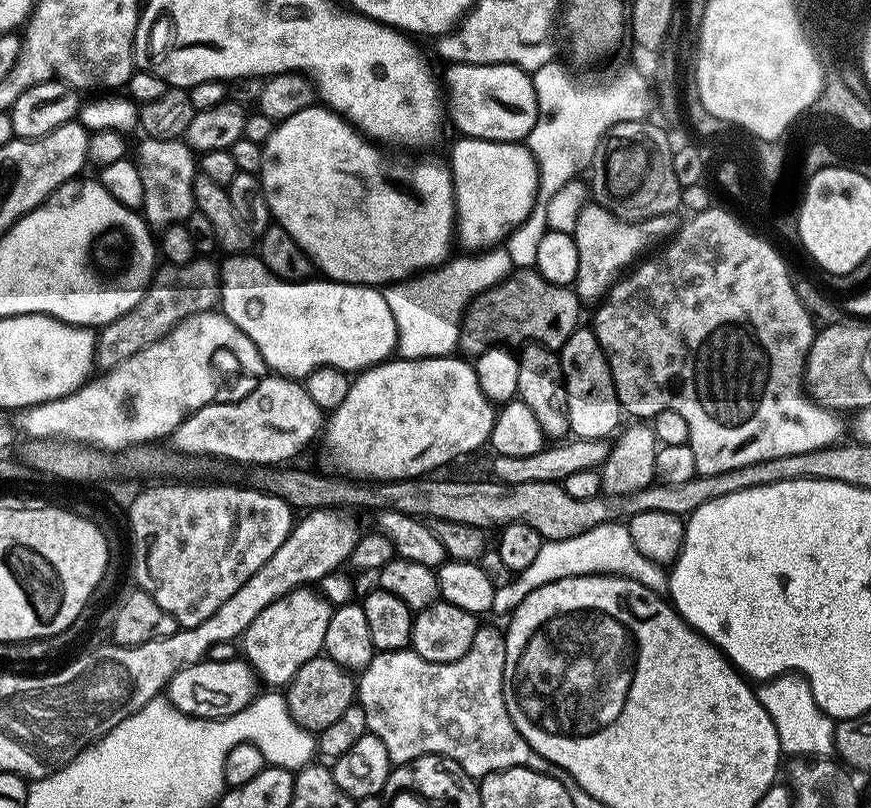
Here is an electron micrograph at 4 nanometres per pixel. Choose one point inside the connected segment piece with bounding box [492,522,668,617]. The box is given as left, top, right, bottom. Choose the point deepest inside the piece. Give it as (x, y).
(607, 550)

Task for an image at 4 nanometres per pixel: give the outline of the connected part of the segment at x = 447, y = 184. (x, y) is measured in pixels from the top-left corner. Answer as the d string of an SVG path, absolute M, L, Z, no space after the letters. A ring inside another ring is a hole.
M313 106L306 110L298 110L298 114L290 114L290 118L279 121L273 127L270 138L263 144L262 166L258 173L268 208L272 211L272 219L280 225L294 242L298 242L300 249L312 259L313 265L320 268L329 280L337 280L343 284L367 284L369 286L387 286L409 276L435 268L449 259L448 246L452 243L452 225L455 215L455 197L452 194L452 173L447 167L439 168L436 164L416 164L413 168L395 168L394 165L384 165L380 157L381 149L373 141L363 137L347 120L333 112L327 106Z

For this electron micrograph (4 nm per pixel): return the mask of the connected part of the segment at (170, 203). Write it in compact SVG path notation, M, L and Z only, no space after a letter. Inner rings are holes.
M149 136L134 148L138 175L142 178L142 215L153 230L163 230L172 224L183 224L197 211L194 182L198 175L198 160L183 139L167 140Z

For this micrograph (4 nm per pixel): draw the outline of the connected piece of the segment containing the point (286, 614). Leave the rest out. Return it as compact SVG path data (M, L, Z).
M312 586L296 588L289 596L270 602L270 606L266 606L262 614L250 622L242 637L243 655L257 677L263 683L265 680L268 686L291 684L306 662L323 653L326 626L330 626L333 611L334 605L324 597L323 592Z

